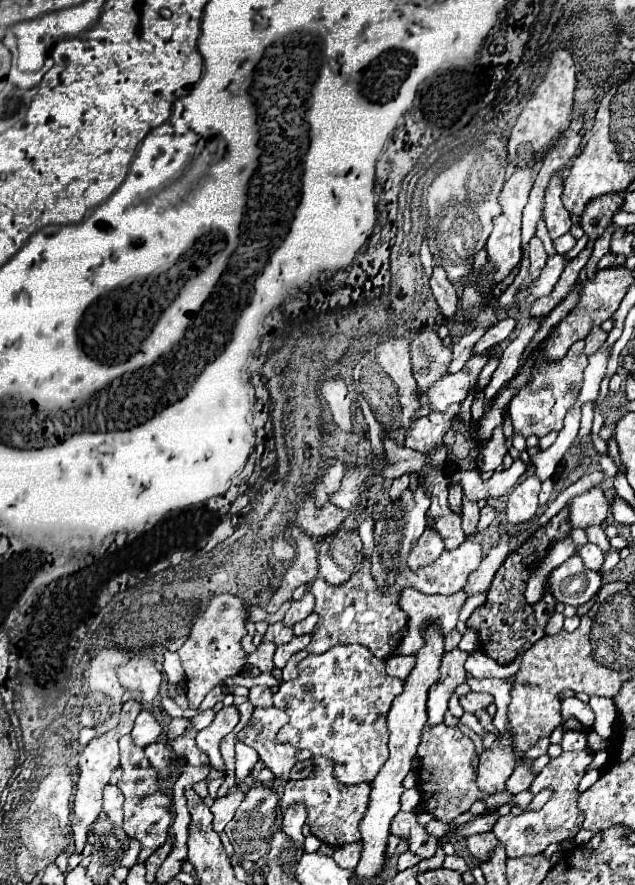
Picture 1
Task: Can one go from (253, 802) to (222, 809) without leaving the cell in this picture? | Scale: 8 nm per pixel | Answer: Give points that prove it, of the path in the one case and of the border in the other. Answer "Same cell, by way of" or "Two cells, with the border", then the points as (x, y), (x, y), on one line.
Two cells, with the border (224, 832), (226, 825), (234, 818), (236, 809), (238, 809), (240, 803), (242, 803), (242, 801), (244, 800), (245, 791)

